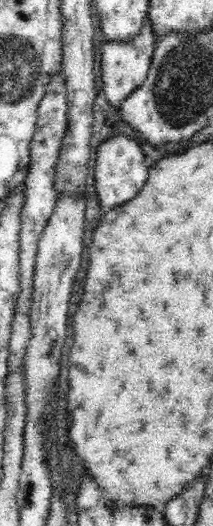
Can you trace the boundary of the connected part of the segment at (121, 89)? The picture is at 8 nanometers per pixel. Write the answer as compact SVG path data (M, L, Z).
M149 19L144 21L144 26L141 28L140 33L128 42L106 41L102 45L101 80L103 91L114 109L119 110L122 102L146 80L158 38Z

